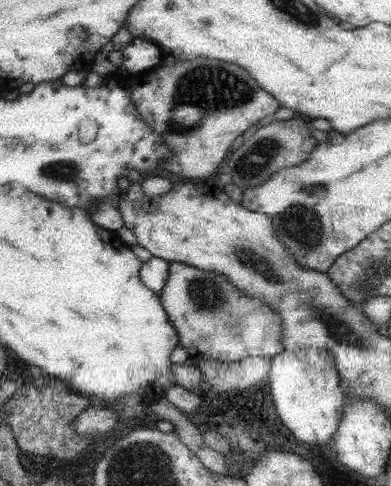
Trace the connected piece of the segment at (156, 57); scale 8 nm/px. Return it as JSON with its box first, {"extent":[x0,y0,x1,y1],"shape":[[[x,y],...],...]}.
{"extent":[121,37,165,75],"shape":[[[134,37],[128,44],[121,47],[121,69],[129,71],[130,75],[139,75],[161,64],[165,56],[155,43],[148,39]]]}

